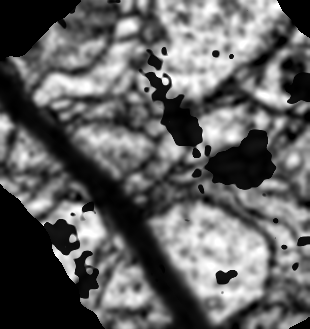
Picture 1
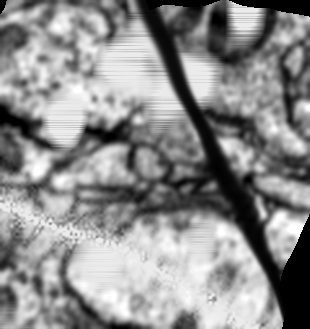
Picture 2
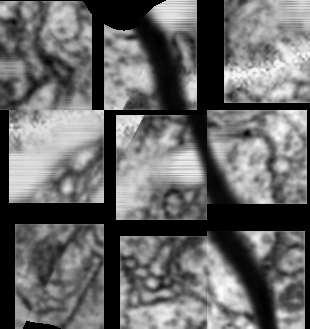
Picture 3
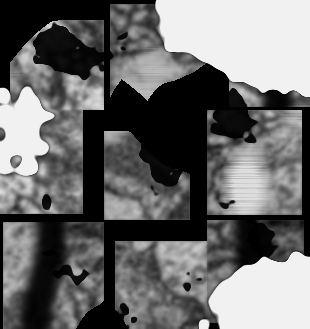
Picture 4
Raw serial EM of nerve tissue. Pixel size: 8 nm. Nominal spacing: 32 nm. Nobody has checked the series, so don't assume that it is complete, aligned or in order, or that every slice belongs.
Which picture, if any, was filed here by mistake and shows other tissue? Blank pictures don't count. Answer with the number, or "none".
none

